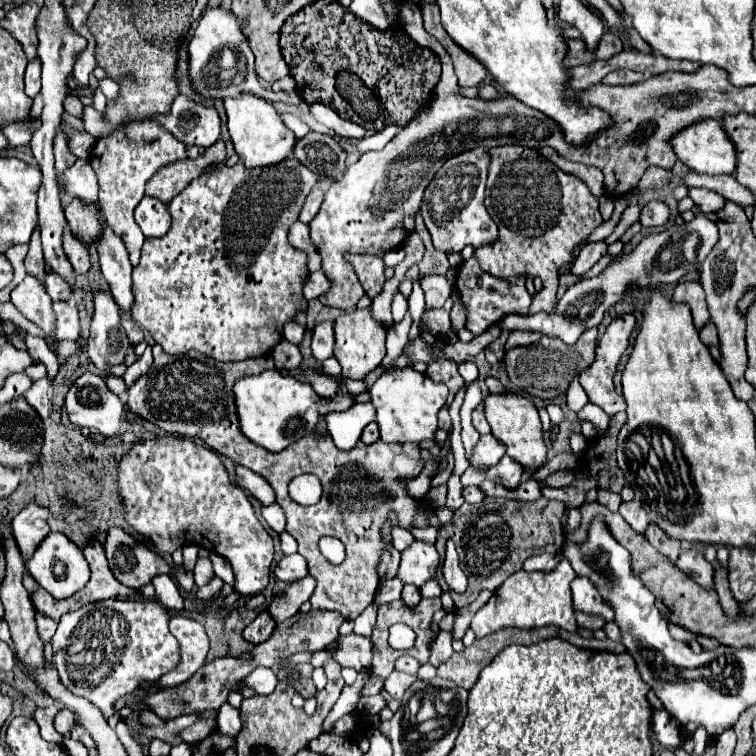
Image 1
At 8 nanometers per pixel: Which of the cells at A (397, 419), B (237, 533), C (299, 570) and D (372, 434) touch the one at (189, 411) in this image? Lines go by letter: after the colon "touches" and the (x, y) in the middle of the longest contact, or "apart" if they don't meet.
A: touches (390, 442)
B: touches (192, 439)
C: touches (306, 561)
D: touches (370, 443)

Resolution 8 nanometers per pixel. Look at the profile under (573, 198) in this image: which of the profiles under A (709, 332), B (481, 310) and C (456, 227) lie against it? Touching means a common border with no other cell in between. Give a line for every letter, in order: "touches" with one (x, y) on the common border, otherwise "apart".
A: apart
B: touches (495, 275)
C: touches (485, 204)

